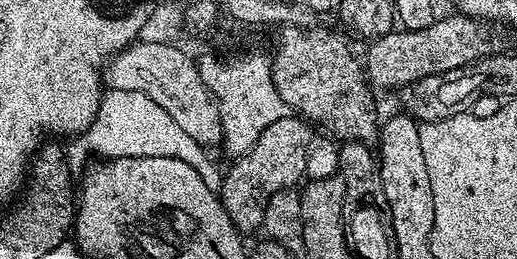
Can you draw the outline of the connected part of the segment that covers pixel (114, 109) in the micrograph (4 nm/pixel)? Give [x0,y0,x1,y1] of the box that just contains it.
[68,89,223,191]

